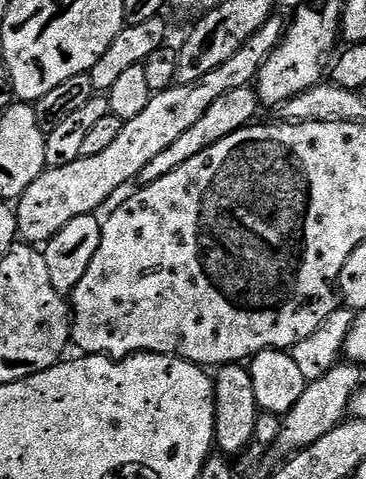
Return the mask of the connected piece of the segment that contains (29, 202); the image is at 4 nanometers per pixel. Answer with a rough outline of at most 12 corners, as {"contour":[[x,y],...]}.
{"contour":[[271,17],[196,83],[151,94],[95,155],[43,171],[16,200],[19,236],[44,245],[95,214],[202,123],[282,38]]}

